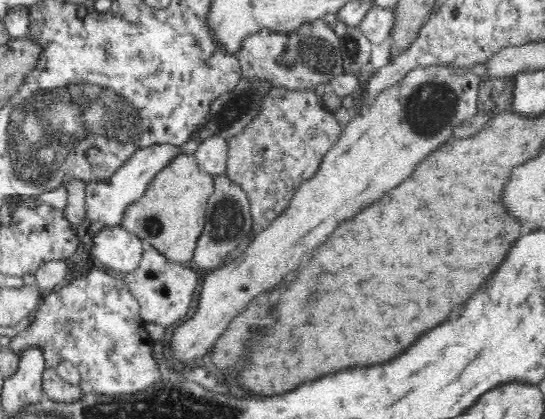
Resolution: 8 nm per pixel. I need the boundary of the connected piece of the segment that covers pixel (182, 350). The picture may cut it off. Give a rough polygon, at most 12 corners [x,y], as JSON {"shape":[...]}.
{"shape":[[468,66],[412,68],[346,125],[242,255],[205,273],[170,357],[204,362],[478,112]]}

